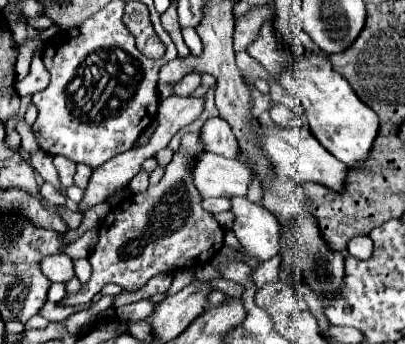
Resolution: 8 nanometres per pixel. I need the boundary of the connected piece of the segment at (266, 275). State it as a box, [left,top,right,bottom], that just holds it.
[253,257,279,287]

